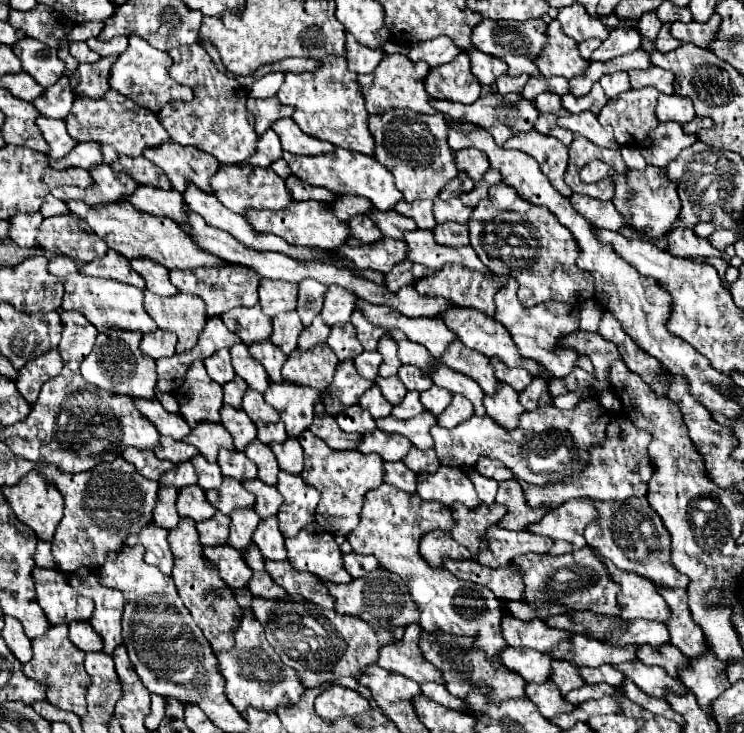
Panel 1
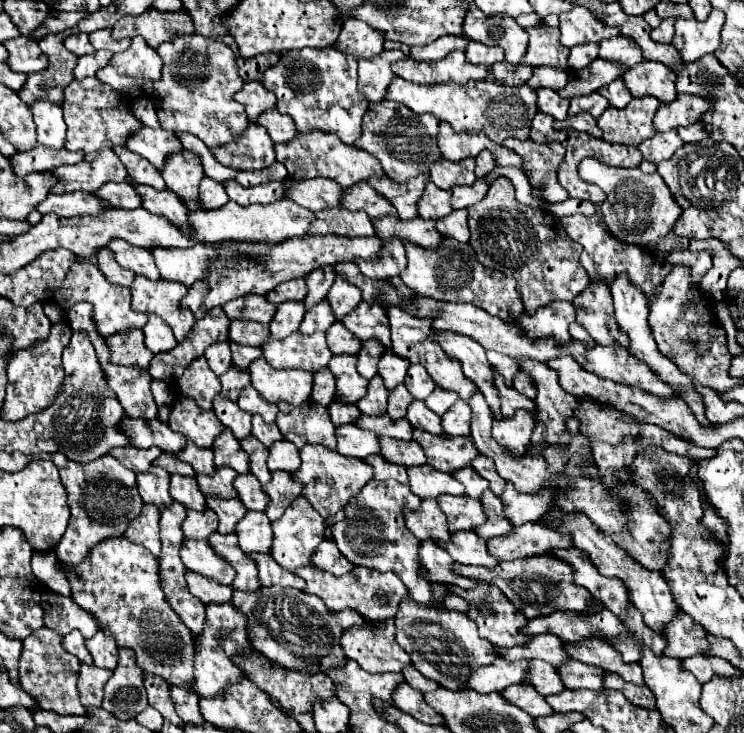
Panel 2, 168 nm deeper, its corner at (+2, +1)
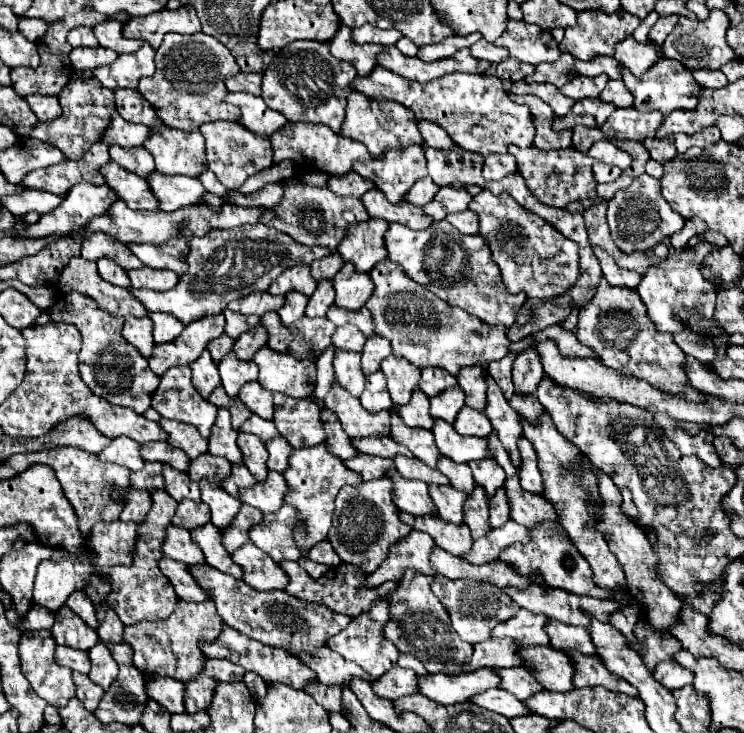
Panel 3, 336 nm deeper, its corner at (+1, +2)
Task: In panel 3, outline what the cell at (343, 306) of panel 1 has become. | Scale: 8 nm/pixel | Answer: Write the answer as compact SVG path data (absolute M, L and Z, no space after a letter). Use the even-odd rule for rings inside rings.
M344 262L338 276L334 276L334 288L336 306L346 310L360 310L374 292L374 282L366 272L356 272L354 264Z

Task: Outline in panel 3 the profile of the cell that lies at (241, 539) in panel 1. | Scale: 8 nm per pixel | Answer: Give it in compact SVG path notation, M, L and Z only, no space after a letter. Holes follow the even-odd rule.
M208 480L200 482L200 492L202 492L202 502L210 506L212 524L216 528L226 528L226 524L230 524L230 520L236 516L240 500L224 492L218 484L210 484Z

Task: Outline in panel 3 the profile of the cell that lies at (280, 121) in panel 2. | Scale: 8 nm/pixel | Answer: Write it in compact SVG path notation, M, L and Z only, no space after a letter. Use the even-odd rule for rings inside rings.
M228 92L224 102L238 106L240 108L238 124L260 136L270 136L278 128L282 128L282 124L288 122L280 112L266 108L260 96L254 96L250 92Z

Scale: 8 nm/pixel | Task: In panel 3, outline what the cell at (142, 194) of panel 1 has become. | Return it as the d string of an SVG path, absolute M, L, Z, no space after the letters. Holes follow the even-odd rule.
M76 184L66 200L62 200L62 204L58 208L54 208L48 214L42 214L40 220L28 228L22 228L16 236L24 238L24 240L40 240L40 238L48 238L48 236L68 236L70 232L82 228L82 224L88 224L94 216L102 216L106 214L106 204L114 204L118 198L114 196L114 192L110 192L110 188L106 186L94 186L94 184Z

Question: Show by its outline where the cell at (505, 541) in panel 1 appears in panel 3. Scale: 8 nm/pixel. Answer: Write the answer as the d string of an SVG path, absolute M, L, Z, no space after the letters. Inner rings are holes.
M398 510L398 516L410 528L426 532L436 546L440 546L442 550L454 556L462 556L462 552L466 552L466 548L470 548L472 544L470 530L464 524L450 524L438 516L412 516L400 510Z

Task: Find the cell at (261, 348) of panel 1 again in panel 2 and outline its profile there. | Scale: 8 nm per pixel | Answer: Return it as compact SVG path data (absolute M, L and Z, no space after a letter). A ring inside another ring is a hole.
M233 321L229 327L229 337L237 345L245 347L257 347L263 349L265 339L269 337L269 329L263 325L253 325L253 323L243 323L243 321Z

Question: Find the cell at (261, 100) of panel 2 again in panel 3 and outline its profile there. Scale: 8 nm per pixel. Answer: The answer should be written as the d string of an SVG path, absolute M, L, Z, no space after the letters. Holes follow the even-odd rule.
M238 72L236 76L230 76L224 80L226 88L230 92L250 92L250 94L260 94L260 84L262 84L262 74L254 72Z

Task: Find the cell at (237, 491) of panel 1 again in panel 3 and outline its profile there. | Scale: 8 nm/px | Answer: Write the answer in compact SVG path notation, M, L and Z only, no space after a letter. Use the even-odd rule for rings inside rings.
M202 454L194 460L190 460L190 468L188 468L188 476L194 482L200 480L210 480L214 484L220 484L222 478L226 478L226 474L230 472L230 464L222 458L216 458L212 454Z

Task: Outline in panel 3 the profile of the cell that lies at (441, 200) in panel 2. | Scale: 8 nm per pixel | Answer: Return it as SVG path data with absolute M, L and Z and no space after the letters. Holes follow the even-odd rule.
M426 176L406 192L406 200L422 208L422 204L428 204L436 196L436 192L438 192L438 186L434 184L434 180L430 180L430 176Z

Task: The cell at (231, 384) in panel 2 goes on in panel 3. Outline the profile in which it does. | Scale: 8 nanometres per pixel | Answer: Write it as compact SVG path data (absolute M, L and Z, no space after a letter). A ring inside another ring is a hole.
M228 352L228 356L224 356L218 362L218 370L220 370L222 386L224 386L226 394L232 398L238 394L238 390L246 382L252 382L258 378L258 366L254 362L240 360L234 352Z

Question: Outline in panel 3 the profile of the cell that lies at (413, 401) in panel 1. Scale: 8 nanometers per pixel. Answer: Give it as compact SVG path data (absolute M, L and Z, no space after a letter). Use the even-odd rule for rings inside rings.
M434 420L432 434L436 438L436 446L442 456L448 456L454 462L470 462L480 458L492 458L492 452L488 450L486 438L470 438L470 436L458 436L452 424L446 424L444 420Z

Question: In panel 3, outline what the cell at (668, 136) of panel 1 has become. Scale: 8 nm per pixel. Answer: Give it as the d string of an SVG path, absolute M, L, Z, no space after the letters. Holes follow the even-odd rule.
M646 138L642 142L646 146L646 150L650 152L650 158L660 162L660 164L666 164L670 160L674 160L676 156L676 146L670 142L670 140L656 140L656 138Z

